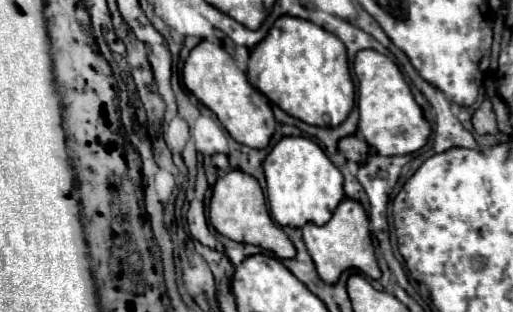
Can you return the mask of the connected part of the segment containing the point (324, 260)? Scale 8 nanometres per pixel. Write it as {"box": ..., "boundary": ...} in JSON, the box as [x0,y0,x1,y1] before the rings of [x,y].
{"box":[303,197,381,283],"boundary":[[[345,197],[339,203],[339,207],[335,209],[329,223],[325,223],[325,225],[307,223],[303,227],[303,241],[317,265],[319,277],[327,283],[335,283],[345,269],[355,269],[371,279],[381,277],[381,271],[379,271],[379,265],[375,259],[371,233],[369,233],[369,219],[367,219],[365,209],[361,207],[361,203],[355,199]]]}

